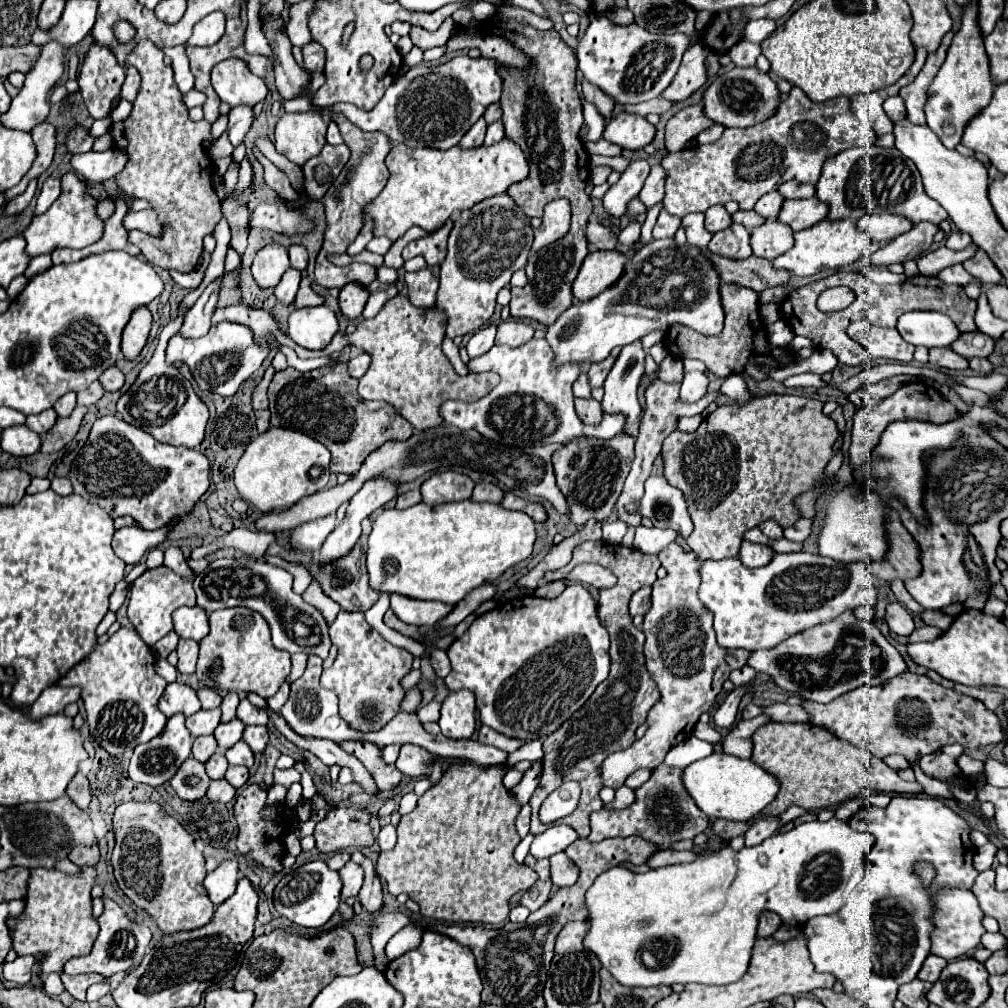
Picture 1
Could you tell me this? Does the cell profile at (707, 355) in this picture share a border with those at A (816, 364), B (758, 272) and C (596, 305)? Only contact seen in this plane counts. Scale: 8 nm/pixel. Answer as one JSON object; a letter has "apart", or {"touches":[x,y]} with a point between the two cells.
{"A":{"touches":[774,369]},"B":{"touches":[741,286]},"C":{"touches":[699,331]}}

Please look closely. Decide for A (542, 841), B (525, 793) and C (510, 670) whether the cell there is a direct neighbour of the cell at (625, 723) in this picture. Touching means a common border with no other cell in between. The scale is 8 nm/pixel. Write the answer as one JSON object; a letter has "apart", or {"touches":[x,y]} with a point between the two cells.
{"A":{"touches":[571,827]},"B":{"touches":[537,781]},"C":{"touches":[600,682]}}

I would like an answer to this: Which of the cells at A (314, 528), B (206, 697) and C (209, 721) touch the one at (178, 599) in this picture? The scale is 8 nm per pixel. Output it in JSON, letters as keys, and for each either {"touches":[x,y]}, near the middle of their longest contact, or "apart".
{"A":"apart","B":"apart","C":"apart"}

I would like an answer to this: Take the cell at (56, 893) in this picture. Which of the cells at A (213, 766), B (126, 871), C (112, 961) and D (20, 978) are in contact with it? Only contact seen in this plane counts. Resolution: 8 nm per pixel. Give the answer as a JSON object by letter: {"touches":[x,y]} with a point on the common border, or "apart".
{"A":"apart","B":"apart","C":{"touches":[90,950]},"D":{"touches":[27,954]}}

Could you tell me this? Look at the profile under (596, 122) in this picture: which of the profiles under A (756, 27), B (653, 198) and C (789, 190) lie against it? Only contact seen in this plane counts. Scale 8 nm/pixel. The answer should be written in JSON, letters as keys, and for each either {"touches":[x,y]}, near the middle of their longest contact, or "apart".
{"A":"apart","B":"apart","C":"apart"}

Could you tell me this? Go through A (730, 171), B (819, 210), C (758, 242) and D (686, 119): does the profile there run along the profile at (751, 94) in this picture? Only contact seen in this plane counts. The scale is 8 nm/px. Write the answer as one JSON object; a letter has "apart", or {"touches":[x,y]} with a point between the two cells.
{"A":{"touches":[755,123]},"B":"apart","C":"apart","D":{"touches":[706,115]}}

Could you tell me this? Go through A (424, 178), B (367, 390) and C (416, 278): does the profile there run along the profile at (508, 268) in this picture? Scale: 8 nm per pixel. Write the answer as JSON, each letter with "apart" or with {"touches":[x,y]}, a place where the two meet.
{"A":{"touches":[478,203]},"B":{"touches":[445,318]},"C":{"touches":[436,291]}}

